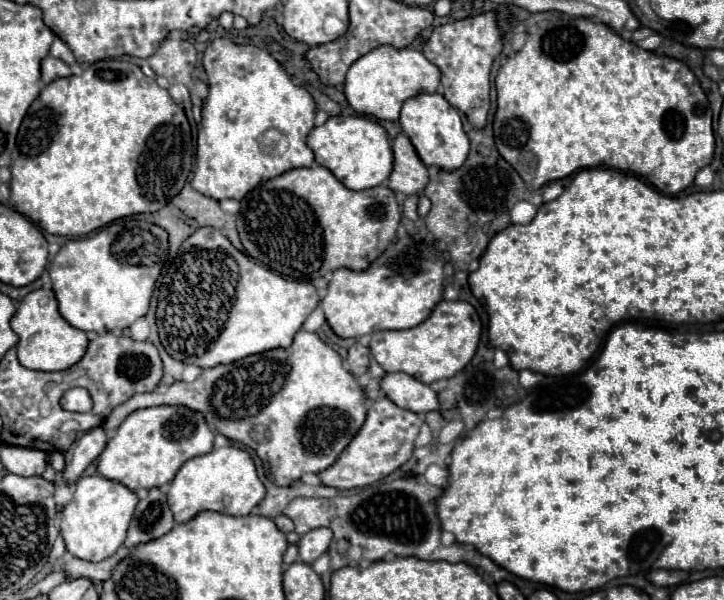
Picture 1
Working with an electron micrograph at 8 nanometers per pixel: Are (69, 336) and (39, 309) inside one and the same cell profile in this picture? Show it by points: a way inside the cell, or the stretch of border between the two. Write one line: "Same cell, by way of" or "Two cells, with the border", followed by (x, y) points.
Same cell, by way of (48, 324)

